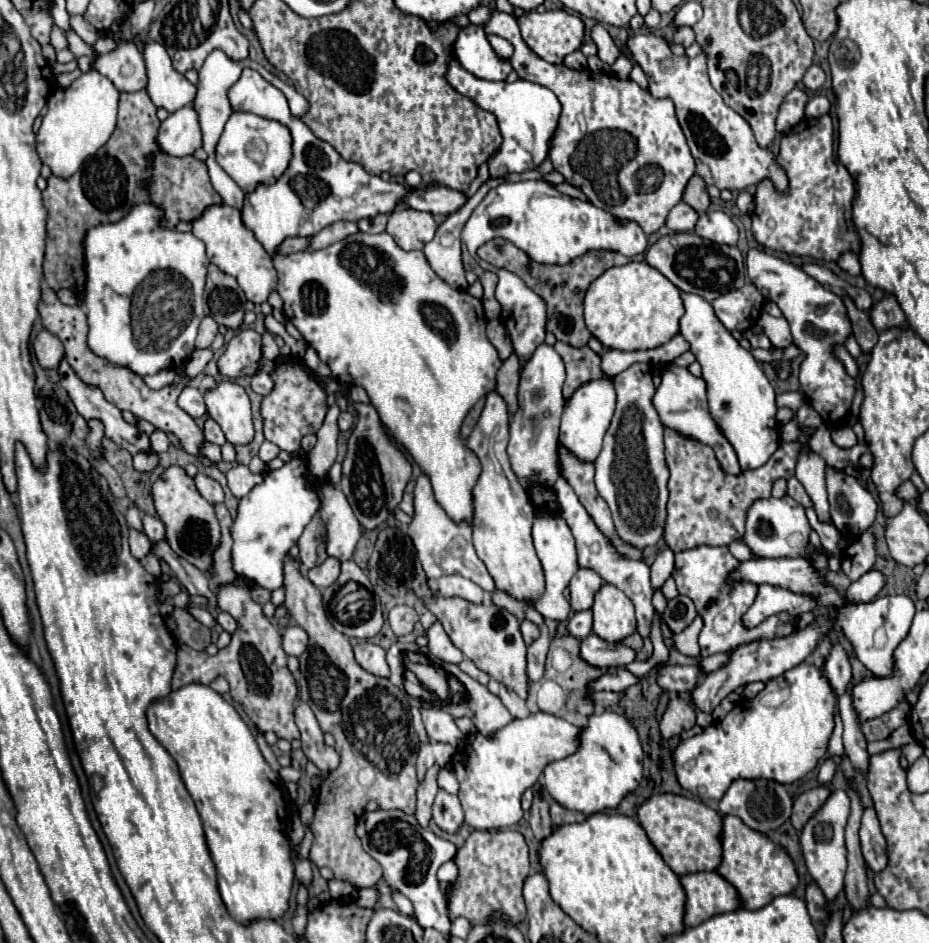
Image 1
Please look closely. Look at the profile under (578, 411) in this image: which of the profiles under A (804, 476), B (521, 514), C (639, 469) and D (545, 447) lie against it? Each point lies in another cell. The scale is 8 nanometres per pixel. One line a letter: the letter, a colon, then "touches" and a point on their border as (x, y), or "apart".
A: apart
B: apart
C: touches (611, 419)
D: touches (559, 424)

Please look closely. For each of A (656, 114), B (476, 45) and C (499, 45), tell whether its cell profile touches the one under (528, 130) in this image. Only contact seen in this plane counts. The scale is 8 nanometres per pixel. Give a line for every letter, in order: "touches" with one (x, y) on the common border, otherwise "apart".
A: touches (559, 102)
B: touches (473, 74)
C: apart

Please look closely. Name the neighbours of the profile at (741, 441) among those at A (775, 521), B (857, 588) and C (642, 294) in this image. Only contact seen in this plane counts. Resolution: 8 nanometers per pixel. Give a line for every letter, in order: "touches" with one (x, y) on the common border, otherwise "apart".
A: apart
B: apart
C: touches (683, 313)

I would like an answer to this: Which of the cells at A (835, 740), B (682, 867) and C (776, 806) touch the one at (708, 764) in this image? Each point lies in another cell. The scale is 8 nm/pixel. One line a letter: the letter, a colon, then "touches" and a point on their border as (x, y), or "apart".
A: touches (832, 729)
B: touches (701, 800)
C: touches (750, 778)

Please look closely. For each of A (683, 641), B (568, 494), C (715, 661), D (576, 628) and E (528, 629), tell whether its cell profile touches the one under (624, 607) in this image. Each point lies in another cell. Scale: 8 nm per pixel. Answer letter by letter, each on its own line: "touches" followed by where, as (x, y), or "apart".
A: apart
B: touches (629, 600)
C: apart
D: touches (592, 619)
E: apart

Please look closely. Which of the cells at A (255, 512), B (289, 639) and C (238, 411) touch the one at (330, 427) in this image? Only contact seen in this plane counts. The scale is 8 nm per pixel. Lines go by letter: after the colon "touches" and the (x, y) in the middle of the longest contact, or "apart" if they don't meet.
A: touches (308, 474)
B: apart
C: apart

